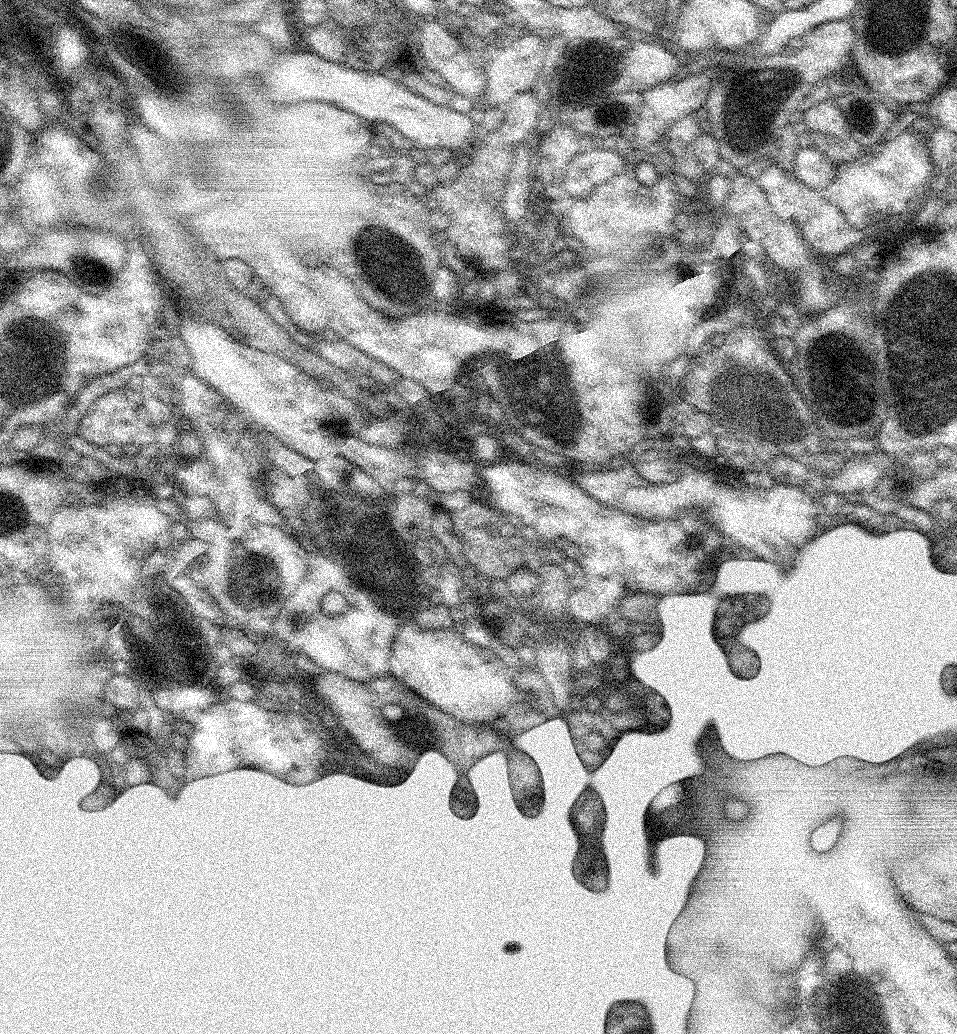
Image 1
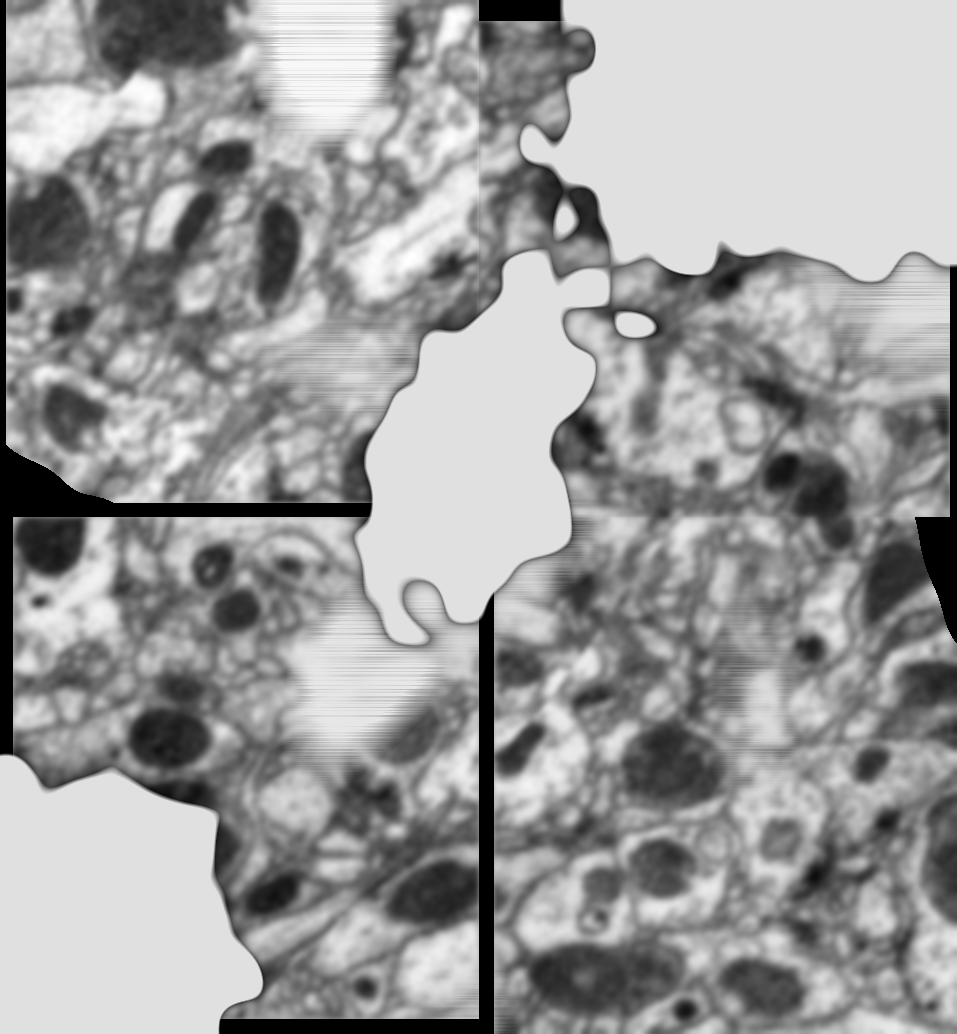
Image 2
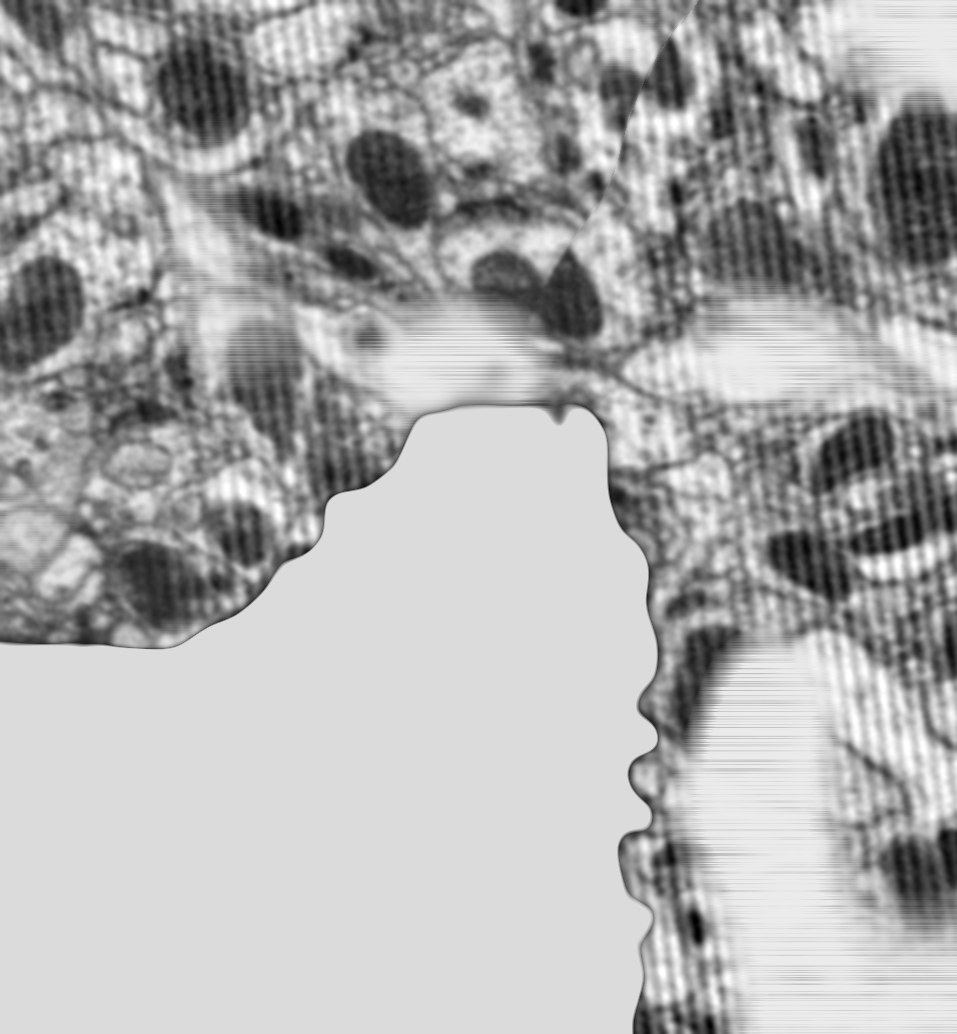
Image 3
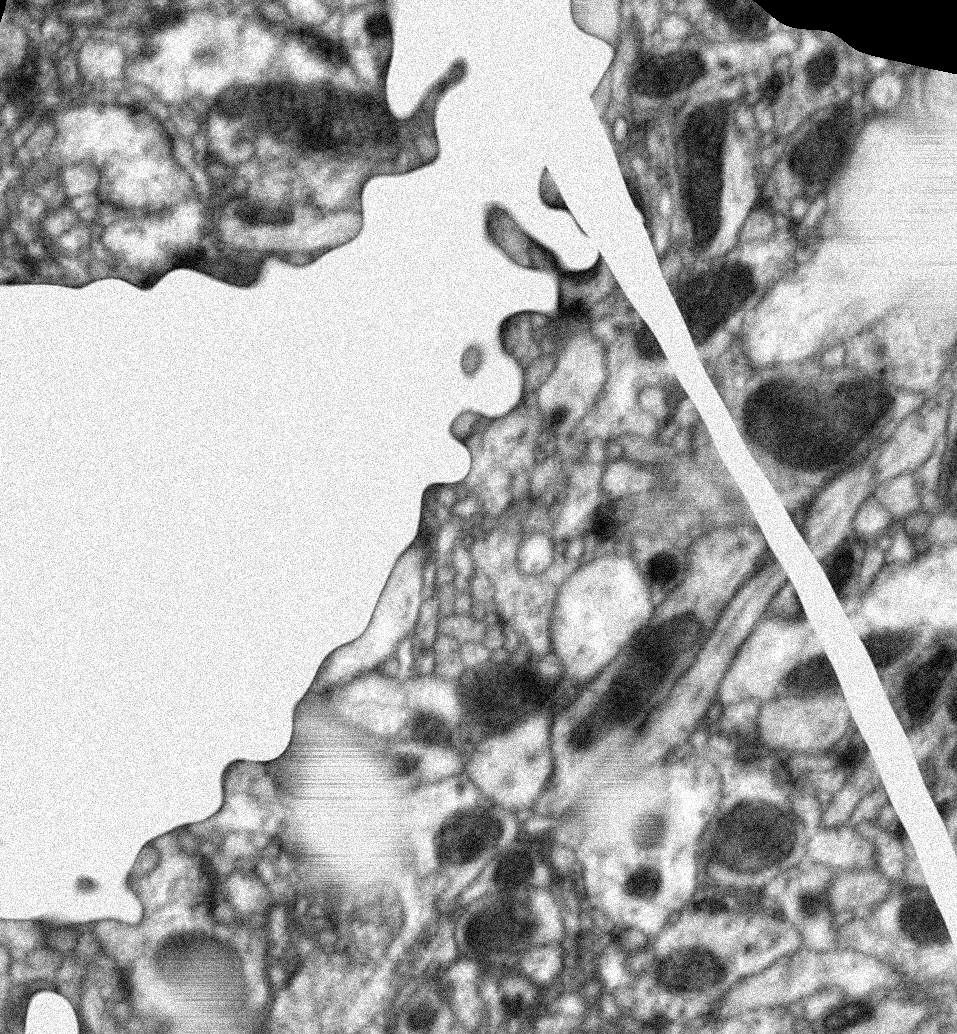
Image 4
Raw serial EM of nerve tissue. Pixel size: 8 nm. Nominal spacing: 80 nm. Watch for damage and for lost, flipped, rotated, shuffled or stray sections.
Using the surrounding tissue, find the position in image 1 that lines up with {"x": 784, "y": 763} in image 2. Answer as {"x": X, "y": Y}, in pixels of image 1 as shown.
{"x": 47, "y": 577}

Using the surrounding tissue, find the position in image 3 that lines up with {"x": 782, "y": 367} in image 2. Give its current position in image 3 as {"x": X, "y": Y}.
{"x": 516, "y": 72}

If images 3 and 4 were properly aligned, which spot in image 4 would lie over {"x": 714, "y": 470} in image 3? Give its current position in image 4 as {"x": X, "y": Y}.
{"x": 562, "y": 386}

